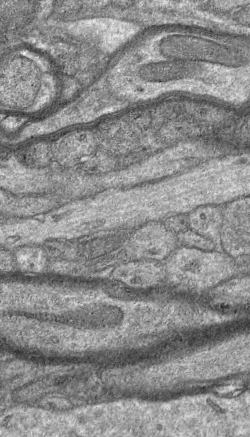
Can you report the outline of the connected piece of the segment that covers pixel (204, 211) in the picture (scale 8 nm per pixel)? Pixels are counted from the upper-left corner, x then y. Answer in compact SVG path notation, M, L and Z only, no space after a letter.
M202 205L188 214L189 228L220 246L223 210L219 205Z

